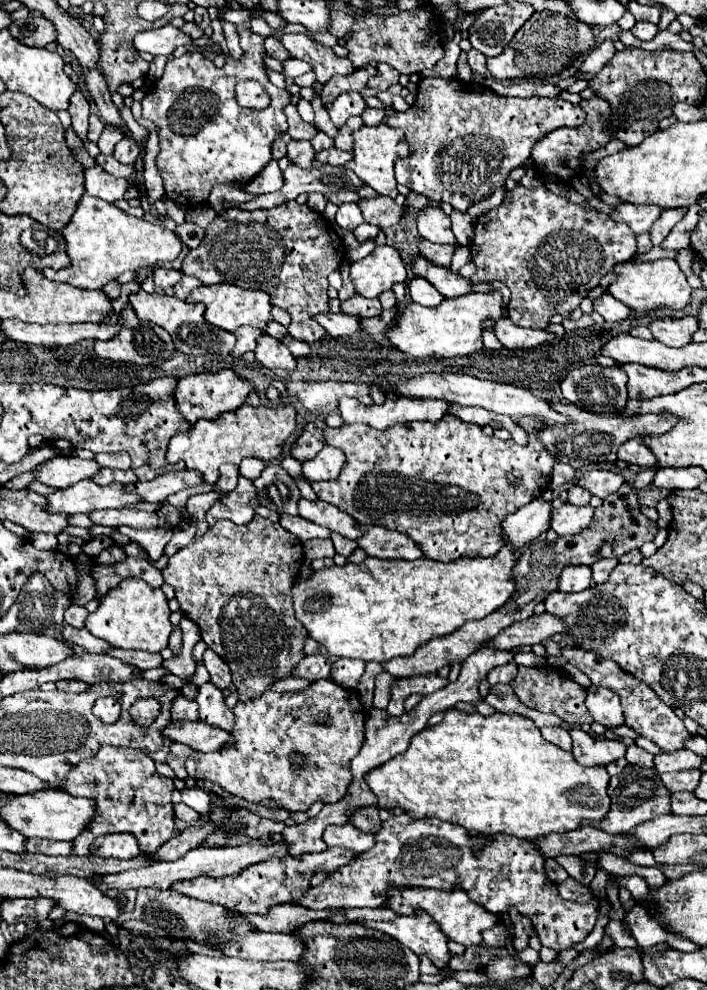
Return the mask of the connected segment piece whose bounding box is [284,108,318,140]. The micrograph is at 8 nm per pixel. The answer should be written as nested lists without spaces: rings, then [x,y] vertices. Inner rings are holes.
[[[286,108],[284,110],[286,118],[288,118],[288,134],[292,140],[312,140],[316,134],[318,134],[318,128],[314,124],[308,124],[304,122],[300,116],[298,116],[298,110],[296,108]]]

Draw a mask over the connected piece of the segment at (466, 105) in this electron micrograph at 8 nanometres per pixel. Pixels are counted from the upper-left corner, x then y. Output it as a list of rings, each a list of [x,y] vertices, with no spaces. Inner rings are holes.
[[[422,78],[414,106],[404,114],[392,114],[386,124],[400,128],[410,146],[410,158],[396,162],[398,184],[406,184],[414,192],[426,194],[440,204],[446,202],[454,210],[466,212],[472,204],[488,198],[498,186],[502,186],[510,170],[522,166],[530,158],[530,150],[538,138],[562,126],[578,128],[584,124],[584,120],[586,112],[562,98],[510,98],[498,96],[490,88],[476,86],[472,82]]]

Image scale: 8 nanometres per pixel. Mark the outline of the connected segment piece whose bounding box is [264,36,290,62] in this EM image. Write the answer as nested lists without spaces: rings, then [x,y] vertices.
[[[272,36],[266,38],[266,44],[264,44],[264,46],[266,46],[266,52],[268,52],[270,56],[274,56],[274,58],[278,58],[278,60],[282,60],[282,62],[290,58],[290,54],[282,48],[282,44],[280,44],[278,38],[272,38]]]

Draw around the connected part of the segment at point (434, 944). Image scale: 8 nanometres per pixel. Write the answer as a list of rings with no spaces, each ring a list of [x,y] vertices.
[[[418,912],[414,916],[400,916],[394,921],[357,920],[356,922],[396,938],[416,956],[428,956],[436,968],[448,966],[452,958],[448,948],[448,936],[440,930],[436,920],[424,912]]]

